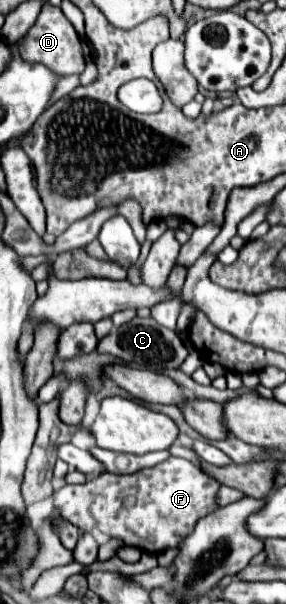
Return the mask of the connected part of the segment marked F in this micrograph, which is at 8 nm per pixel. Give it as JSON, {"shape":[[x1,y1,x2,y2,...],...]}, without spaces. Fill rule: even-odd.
{"shape":[[170,457,168,461,150,469,140,469,138,473,86,475,85,483,64,485,58,489,54,493,54,507,60,509,62,517,80,531,96,527,110,537,122,539,126,545,158,555,168,547,176,547,178,541,194,529,198,517,218,509,218,489,218,481,206,477,194,463],[126,503,131,504,126,506]]}

